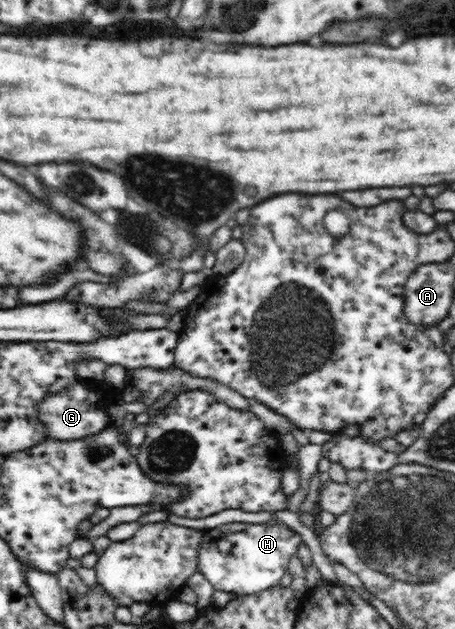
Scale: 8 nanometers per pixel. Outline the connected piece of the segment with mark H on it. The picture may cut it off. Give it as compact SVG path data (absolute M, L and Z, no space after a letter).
M284 523L223 524L204 531L202 546L198 551L197 572L203 574L214 589L232 595L249 596L261 593L280 583L301 542L301 536Z

